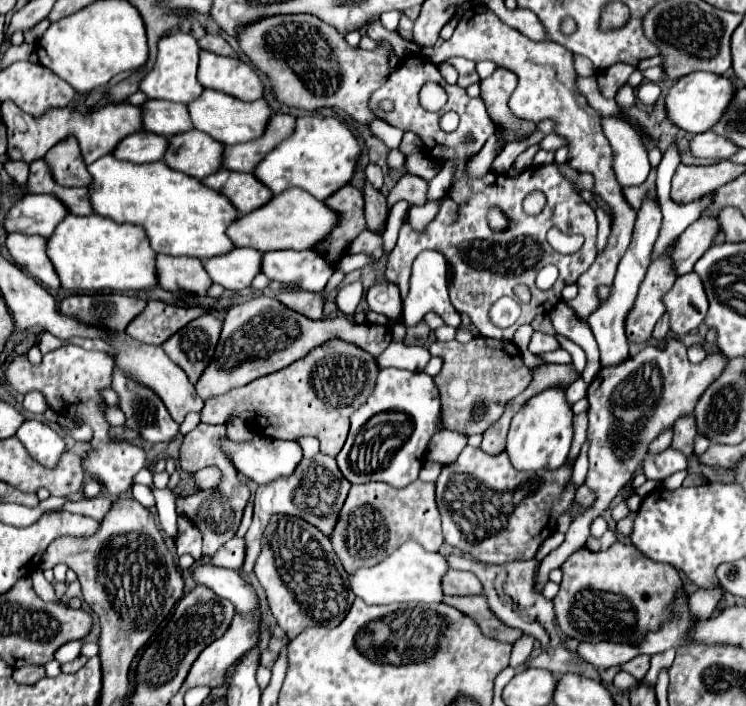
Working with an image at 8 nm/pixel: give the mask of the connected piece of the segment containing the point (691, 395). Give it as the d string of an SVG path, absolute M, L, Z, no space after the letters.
M667 337L663 347L647 345L635 357L615 365L603 367L593 383L587 389L589 399L589 427L587 427L587 441L589 441L589 473L585 485L597 495L597 501L587 509L581 517L577 517L569 531L565 533L565 541L551 551L537 569L535 577L535 591L541 593L545 583L549 581L549 573L565 563L565 559L585 545L589 535L589 525L595 517L599 517L609 503L619 495L619 491L631 483L635 469L643 461L649 443L665 429L673 427L675 419L687 415L695 409L697 399L703 391L717 379L721 369L729 359L715 353L705 357L699 365L687 361L685 345L679 339Z

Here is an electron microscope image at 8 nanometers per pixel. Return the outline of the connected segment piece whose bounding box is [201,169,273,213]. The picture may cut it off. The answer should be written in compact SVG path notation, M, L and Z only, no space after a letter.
M219 169L201 181L209 189L225 195L239 213L251 213L273 197L273 193L265 185L261 185L253 173Z

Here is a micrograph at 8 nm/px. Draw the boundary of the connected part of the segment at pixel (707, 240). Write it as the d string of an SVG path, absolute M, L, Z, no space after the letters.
M701 215L693 225L689 225L673 245L675 271L685 275L693 271L695 261L713 245L719 233L719 219L715 215Z

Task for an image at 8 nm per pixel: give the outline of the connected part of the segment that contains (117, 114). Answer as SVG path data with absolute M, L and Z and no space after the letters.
M5 101L1 105L1 115L3 115L3 123L7 127L7 157L15 159L15 161L25 161L25 163L33 163L37 159L43 159L43 155L57 145L59 141L67 139L67 137L75 137L79 147L81 147L81 155L85 159L85 163L93 163L95 159L111 153L115 149L115 145L135 133L141 131L141 115L139 115L139 107L123 103L123 105L105 105L97 111L91 113L81 113L75 109L49 109L45 111L45 115L41 117L33 117L25 111L21 111L13 101Z

